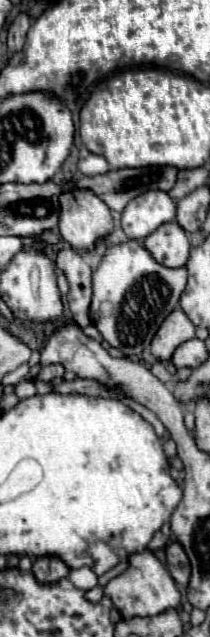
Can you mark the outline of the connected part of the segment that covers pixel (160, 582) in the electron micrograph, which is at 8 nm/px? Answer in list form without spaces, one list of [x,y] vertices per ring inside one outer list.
[[[148,548],[128,558],[128,568],[104,586],[104,596],[112,600],[112,604],[116,606],[124,620],[130,620],[134,616],[154,616],[168,608],[180,606],[180,592],[174,580],[170,578],[166,566]]]

